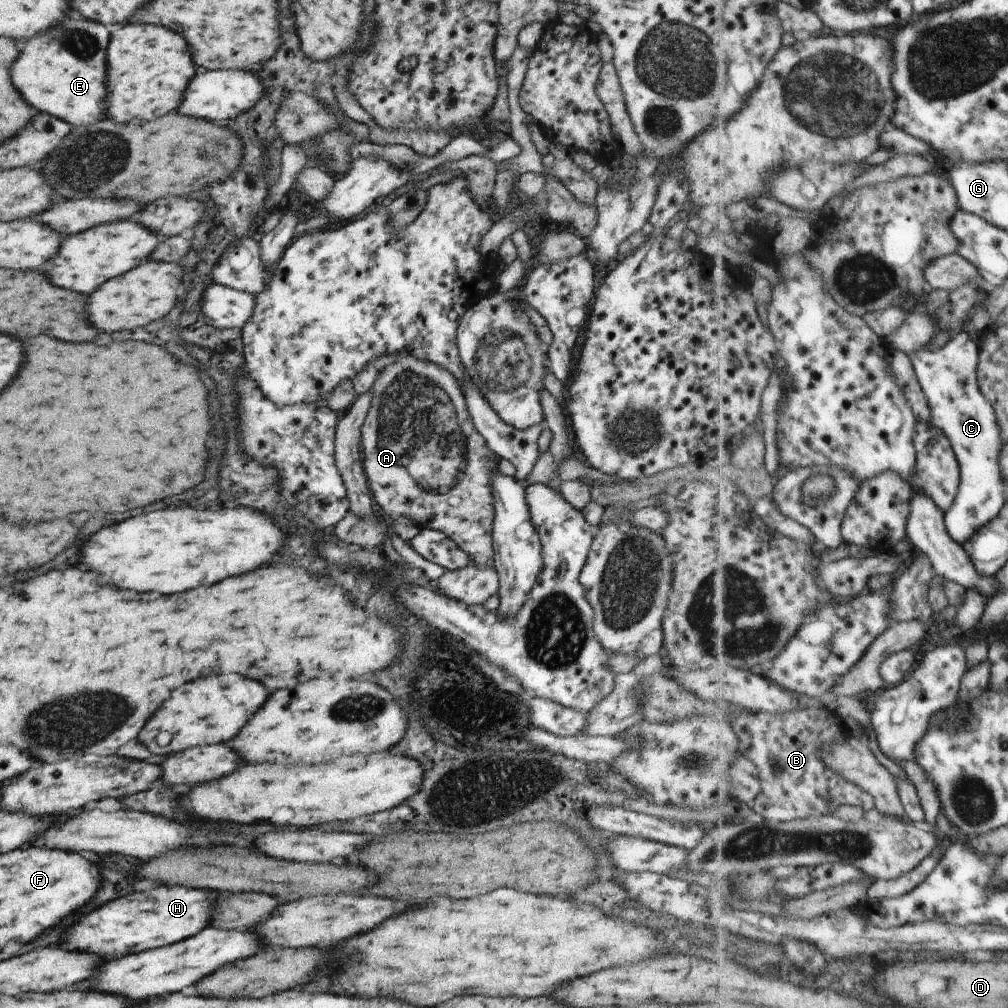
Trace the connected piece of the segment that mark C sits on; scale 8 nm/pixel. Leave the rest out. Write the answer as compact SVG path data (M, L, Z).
M963 331L950 338L944 347L934 351L917 351L909 355L913 361L916 376L928 398L932 408L931 424L940 428L948 436L955 454L958 456L962 469L962 483L960 484L958 498L945 514L946 527L953 540L963 545L978 530L995 520L1007 501L1006 478L1001 468L1001 456L1005 450L1006 442L1001 425L998 421L997 410L982 392L978 383L978 364L980 361L980 348L969 338L969 332Z

